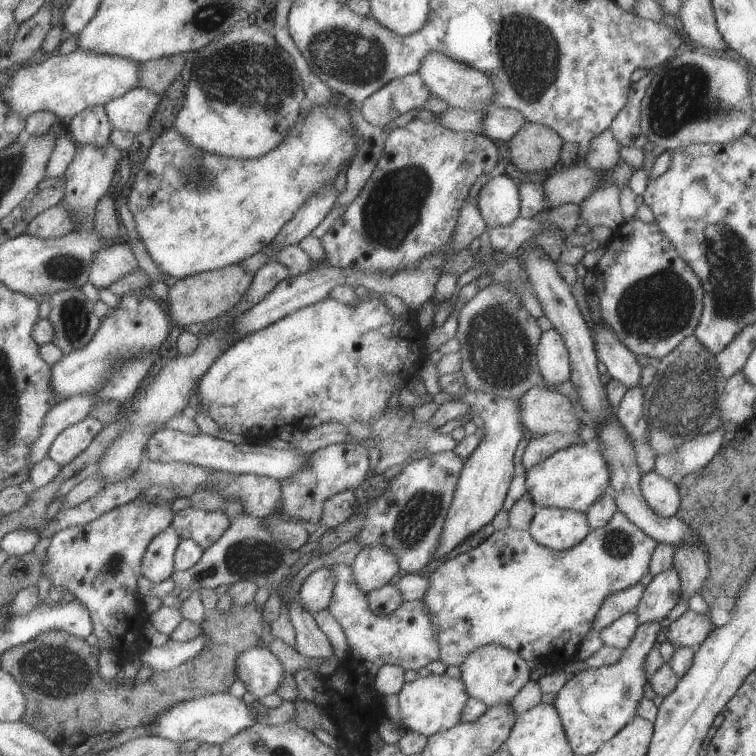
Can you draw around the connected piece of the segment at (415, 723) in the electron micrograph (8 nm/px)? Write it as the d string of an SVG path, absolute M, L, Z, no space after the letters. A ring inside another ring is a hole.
M449 672L426 677L417 676L414 681L405 683L399 695L404 725L426 737L443 732L461 722L462 708L471 697L462 680Z

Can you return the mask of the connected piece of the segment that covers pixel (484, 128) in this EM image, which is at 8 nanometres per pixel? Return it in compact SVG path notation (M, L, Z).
M505 107L491 108L480 120L481 134L489 140L508 141L525 122L521 113Z

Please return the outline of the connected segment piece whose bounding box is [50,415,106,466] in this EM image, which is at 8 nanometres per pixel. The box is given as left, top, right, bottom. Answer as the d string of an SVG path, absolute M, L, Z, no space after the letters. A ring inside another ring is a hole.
M93 415L59 433L50 448L50 457L62 466L67 466L85 452L106 425Z

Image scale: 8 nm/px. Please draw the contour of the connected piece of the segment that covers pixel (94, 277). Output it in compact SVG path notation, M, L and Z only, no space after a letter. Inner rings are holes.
M122 241L96 254L91 269L91 284L97 289L109 289L115 281L139 268L135 252Z

